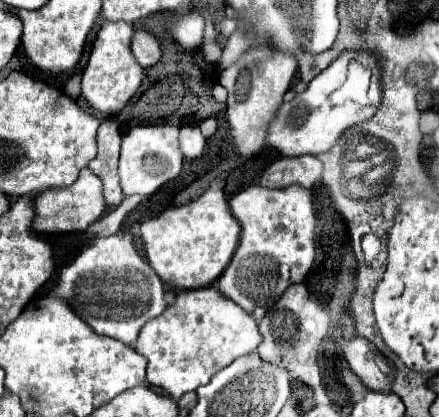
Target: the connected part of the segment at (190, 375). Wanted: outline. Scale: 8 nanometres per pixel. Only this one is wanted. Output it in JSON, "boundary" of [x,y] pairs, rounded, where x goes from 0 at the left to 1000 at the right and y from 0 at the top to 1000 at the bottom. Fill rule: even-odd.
{"boundary":[[[465,688],[465,693],[437,693],[437,698],[410,703],[401,712],[401,722],[392,731],[383,731],[369,755],[337,770],[323,784],[305,837],[323,856],[337,861],[333,914],[351,928],[374,933],[392,957],[405,962],[419,942],[446,938],[451,928],[474,918],[487,894],[519,880],[519,871],[528,871],[533,861],[579,847],[583,832],[592,827],[592,813],[597,808],[588,799],[583,770],[551,736],[542,736],[533,722],[501,707],[501,698],[492,688]]]}

